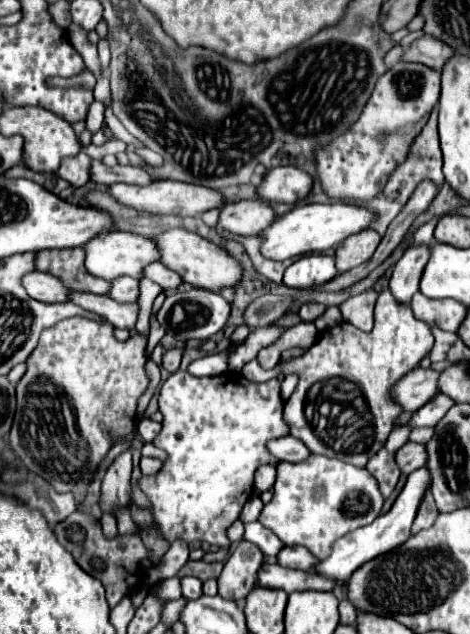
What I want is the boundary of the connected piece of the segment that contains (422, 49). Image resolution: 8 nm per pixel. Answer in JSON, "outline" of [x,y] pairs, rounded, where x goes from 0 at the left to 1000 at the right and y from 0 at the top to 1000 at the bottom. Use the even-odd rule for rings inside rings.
{"outline":[[[898,55],[894,62],[885,62],[855,87],[855,96],[872,96],[872,99],[898,99],[915,109],[940,112],[945,99],[966,87],[966,80],[953,71],[940,71],[940,65],[932,65],[928,58],[906,58]]]}

